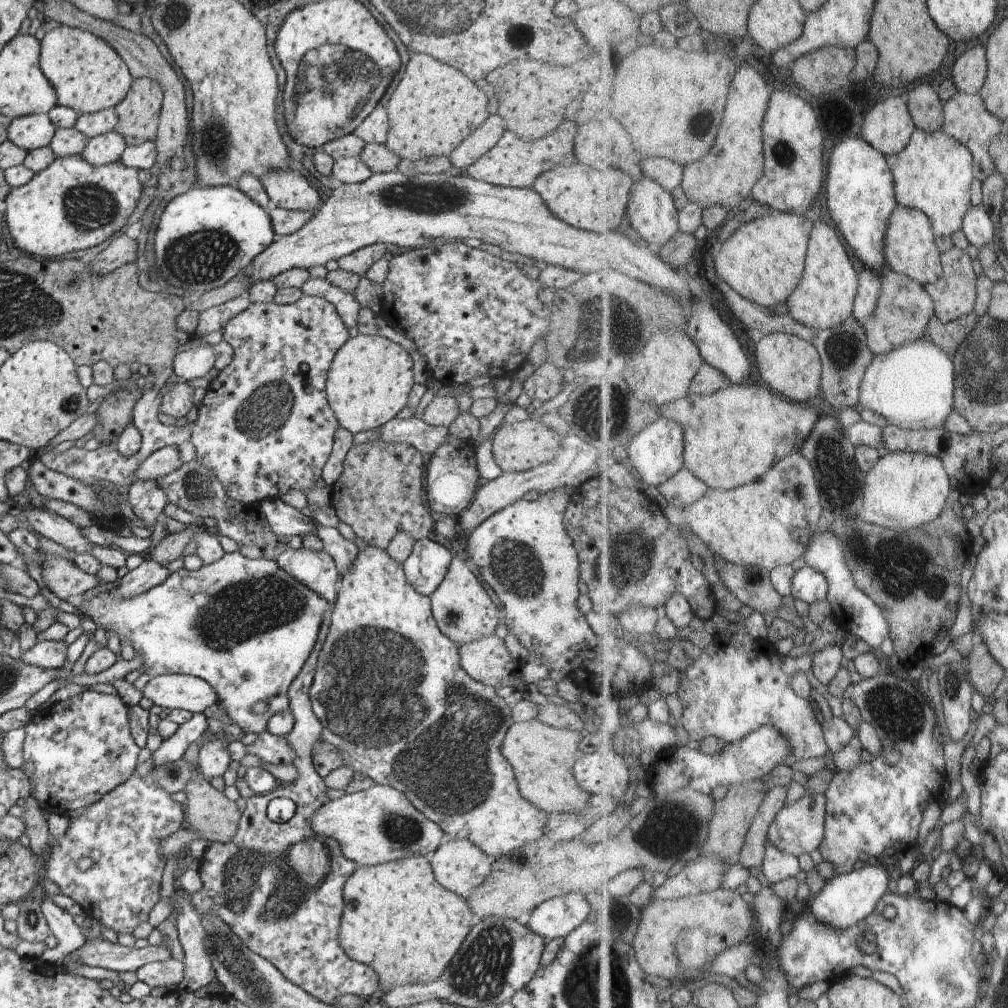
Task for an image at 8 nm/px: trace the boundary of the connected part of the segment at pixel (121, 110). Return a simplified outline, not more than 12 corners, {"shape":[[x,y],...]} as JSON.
{"shape":[[133,79],[115,106],[127,146],[155,140],[163,96],[158,81]]}

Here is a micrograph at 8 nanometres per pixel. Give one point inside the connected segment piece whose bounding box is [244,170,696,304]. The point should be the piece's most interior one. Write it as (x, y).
(389, 207)

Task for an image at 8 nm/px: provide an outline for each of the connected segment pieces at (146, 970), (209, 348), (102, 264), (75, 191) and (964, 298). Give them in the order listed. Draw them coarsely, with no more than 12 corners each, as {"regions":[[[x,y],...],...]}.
{"regions":[[[150,961],[136,976],[151,988],[182,982],[182,961]],[[212,344],[180,352],[174,376],[188,382],[214,367]],[[118,236],[96,256],[88,268],[108,274],[136,254],[132,236]],[[56,157],[5,198],[17,249],[46,259],[120,232],[138,169]],[[964,248],[943,253],[927,284],[937,315],[953,323],[977,309],[980,277]]]}

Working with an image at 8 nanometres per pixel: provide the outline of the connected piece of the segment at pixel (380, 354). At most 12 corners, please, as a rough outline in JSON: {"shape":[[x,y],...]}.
{"shape":[[360,333],[333,358],[327,399],[355,435],[397,419],[409,351]]}

